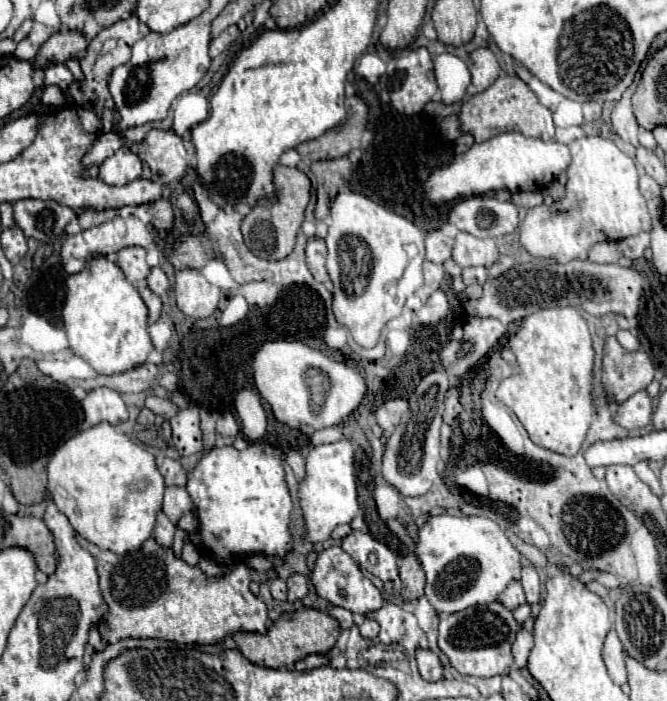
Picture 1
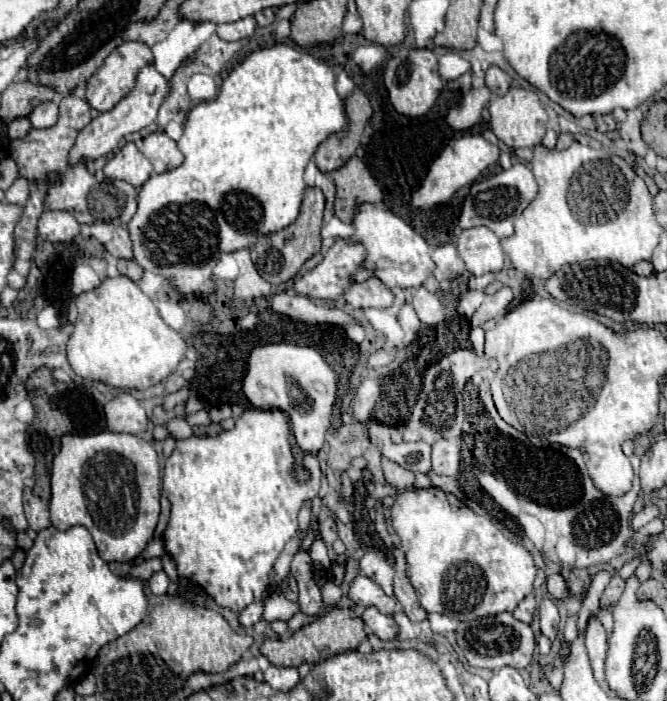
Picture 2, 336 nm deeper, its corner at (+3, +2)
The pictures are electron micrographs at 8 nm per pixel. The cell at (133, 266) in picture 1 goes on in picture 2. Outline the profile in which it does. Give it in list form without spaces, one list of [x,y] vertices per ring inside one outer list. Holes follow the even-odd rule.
[[[119,226],[115,230],[115,234],[113,234],[113,240],[105,244],[105,250],[113,258],[127,258],[127,260],[131,260],[133,258],[133,244],[131,244],[127,228]]]

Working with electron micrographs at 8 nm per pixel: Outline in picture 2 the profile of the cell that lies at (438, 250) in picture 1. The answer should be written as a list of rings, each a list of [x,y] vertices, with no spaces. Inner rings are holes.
[[[449,242],[443,246],[437,246],[433,252],[433,262],[435,262],[435,272],[433,276],[437,280],[451,280],[463,274],[465,264],[457,252],[457,248]]]

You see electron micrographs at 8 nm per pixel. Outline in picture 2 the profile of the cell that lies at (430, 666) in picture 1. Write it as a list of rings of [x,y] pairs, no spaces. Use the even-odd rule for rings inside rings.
[[[367,608],[363,614],[363,622],[367,622],[367,626],[371,628],[371,632],[381,638],[381,640],[395,640],[399,636],[399,626],[393,620],[393,616],[381,614],[377,608]]]

